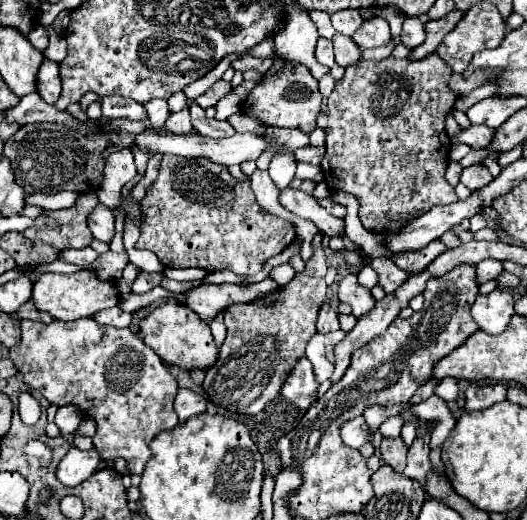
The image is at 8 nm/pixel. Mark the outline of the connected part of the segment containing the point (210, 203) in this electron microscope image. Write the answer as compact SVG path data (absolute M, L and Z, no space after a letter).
M164 155L160 161L158 177L148 187L140 209L144 223L136 247L156 253L160 263L176 269L228 269L236 275L254 275L270 257L282 253L296 239L296 229L290 221L278 219L268 211L262 211L262 207L256 203L256 197L248 181L236 181L226 167L216 165L204 157L180 159L176 155Z

